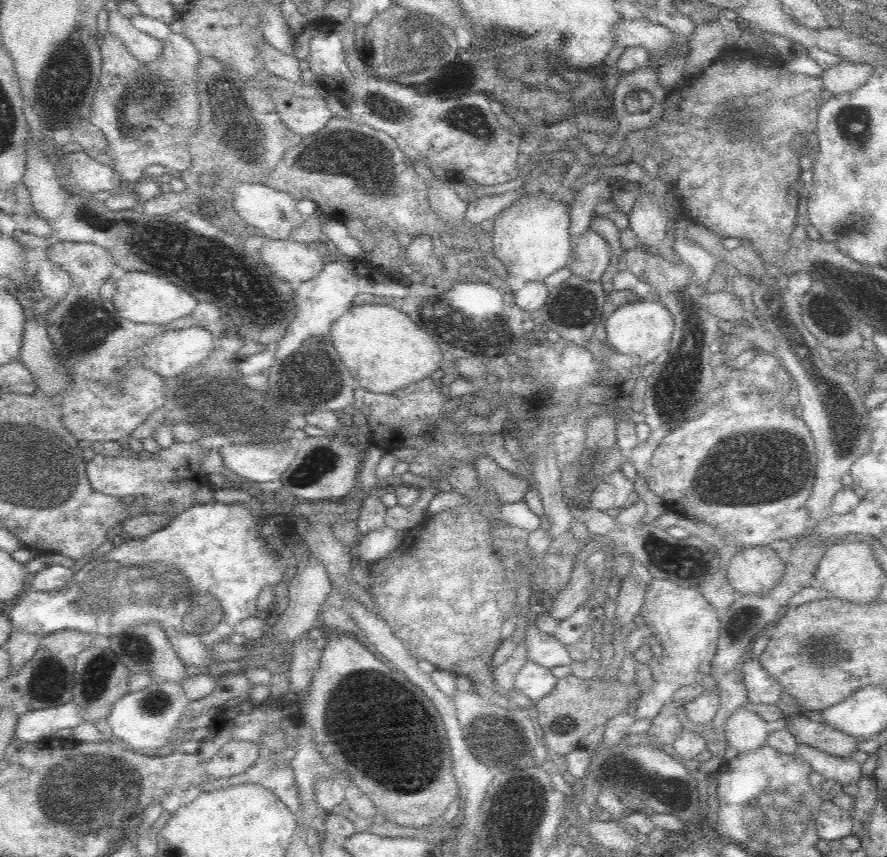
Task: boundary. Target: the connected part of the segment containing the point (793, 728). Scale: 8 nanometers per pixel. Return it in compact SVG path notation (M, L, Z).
M796 712L796 718L788 720L786 730L796 738L798 744L812 746L812 748L822 750L822 752L826 752L830 756L836 756L836 758L850 756L850 754L854 754L852 750L858 750L860 740L826 726L816 716L810 716L810 718L812 720L808 720L804 716L798 716L798 712Z

